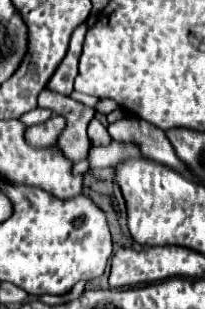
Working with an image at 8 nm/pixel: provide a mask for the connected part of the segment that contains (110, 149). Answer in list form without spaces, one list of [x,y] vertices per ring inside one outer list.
[[[111,142],[109,146],[91,146],[89,150],[89,168],[111,168],[125,158],[141,158],[141,152],[135,144]]]

